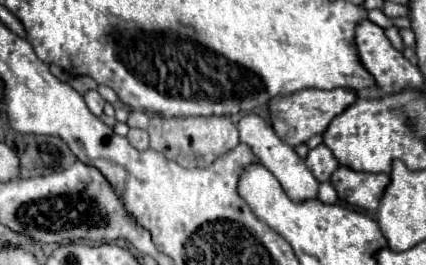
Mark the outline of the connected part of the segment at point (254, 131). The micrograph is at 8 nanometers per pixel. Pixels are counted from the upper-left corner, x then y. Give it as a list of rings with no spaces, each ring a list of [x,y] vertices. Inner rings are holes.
[[[249,113],[245,117],[239,119],[237,123],[239,127],[239,137],[241,137],[241,143],[249,145],[253,155],[261,161],[261,165],[265,165],[277,179],[279,183],[283,185],[285,193],[293,199],[293,201],[307,201],[307,199],[315,199],[317,197],[317,189],[319,189],[319,181],[313,177],[313,173],[307,169],[305,161],[295,153],[295,149],[287,143],[283,143],[275,129],[271,127],[271,123],[267,123],[263,117],[255,115],[255,113]]]

